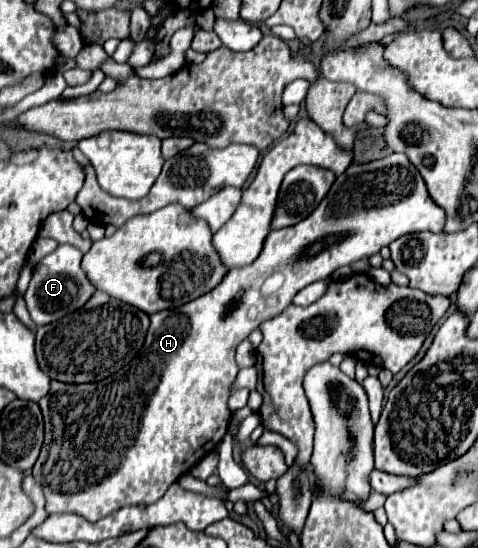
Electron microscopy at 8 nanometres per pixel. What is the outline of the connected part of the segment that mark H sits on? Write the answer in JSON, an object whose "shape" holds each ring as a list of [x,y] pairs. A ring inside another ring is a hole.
{"shape":[[[392,153],[388,157],[382,157],[378,161],[370,161],[370,163],[356,163],[352,161],[350,167],[336,177],[334,185],[330,187],[328,195],[322,199],[322,203],[306,217],[302,219],[300,223],[292,225],[292,227],[286,227],[286,229],[278,229],[278,231],[270,231],[266,241],[264,241],[264,247],[258,255],[258,259],[250,265],[244,265],[244,267],[234,267],[230,269],[224,279],[208,293],[200,295],[198,299],[174,309],[174,311],[158,311],[158,313],[152,313],[150,315],[150,329],[148,329],[148,335],[146,335],[146,341],[144,341],[144,347],[142,351],[138,353],[138,359],[134,359],[128,367],[120,369],[112,381],[106,377],[104,381],[98,381],[98,383],[82,383],[82,385],[76,385],[76,383],[60,383],[60,381],[50,381],[50,391],[48,395],[44,395],[40,399],[40,409],[42,409],[42,415],[44,415],[44,423],[46,423],[46,435],[44,435],[44,445],[42,445],[42,451],[40,451],[40,457],[38,461],[34,463],[32,467],[32,477],[34,481],[44,489],[44,495],[46,495],[46,511],[48,513],[76,513],[76,515],[82,515],[86,517],[88,521],[98,521],[122,507],[128,507],[128,505],[150,505],[150,503],[156,503],[164,493],[166,489],[176,483],[184,473],[188,473],[192,467],[196,467],[202,457],[206,457],[210,451],[216,449],[216,445],[222,441],[222,437],[227,433],[229,423],[231,420],[231,413],[228,409],[228,399],[230,397],[230,385],[238,373],[238,367],[236,367],[236,361],[234,361],[234,351],[236,347],[254,331],[258,329],[258,325],[266,319],[272,319],[276,317],[278,313],[282,313],[294,299],[294,295],[304,289],[306,285],[314,283],[314,281],[320,281],[328,275],[332,275],[332,271],[336,271],[338,267],[342,265],[352,265],[360,259],[366,259],[374,253],[378,253],[384,245],[390,245],[394,239],[406,235],[406,233],[416,233],[416,231],[432,231],[432,233],[440,233],[444,231],[444,225],[446,225],[446,211],[434,203],[434,199],[430,197],[428,189],[426,189],[426,183],[422,179],[422,175],[414,169],[414,165],[402,155],[402,153]]]}

